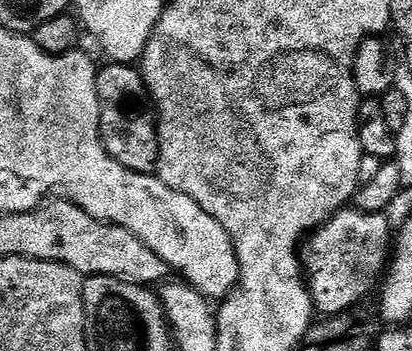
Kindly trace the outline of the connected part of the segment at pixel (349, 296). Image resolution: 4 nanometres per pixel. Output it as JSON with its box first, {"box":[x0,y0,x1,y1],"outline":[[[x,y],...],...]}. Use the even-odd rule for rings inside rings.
{"box":[303,208,391,314],"outline":[[[346,208],[337,211],[329,221],[313,231],[304,247],[306,250],[303,250],[303,270],[307,275],[309,295],[313,298],[314,307],[320,313],[322,310],[325,314],[341,314],[344,310],[351,309],[373,285],[374,287],[378,285],[391,258],[391,234],[389,238],[387,219],[385,214],[364,214],[359,209]]]}

